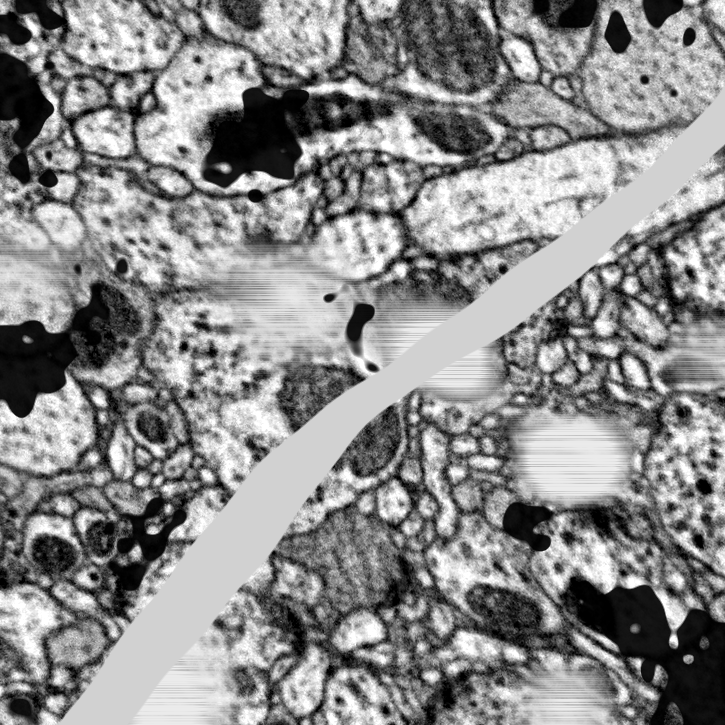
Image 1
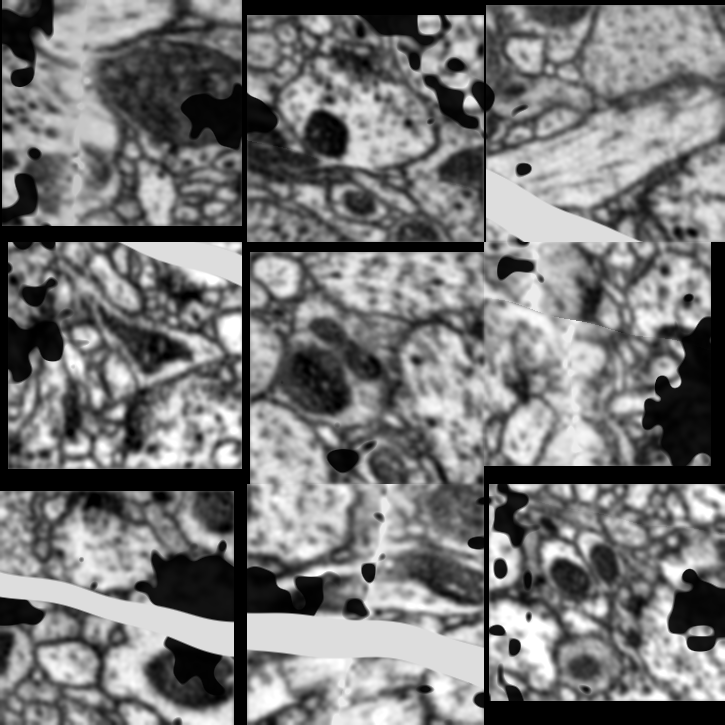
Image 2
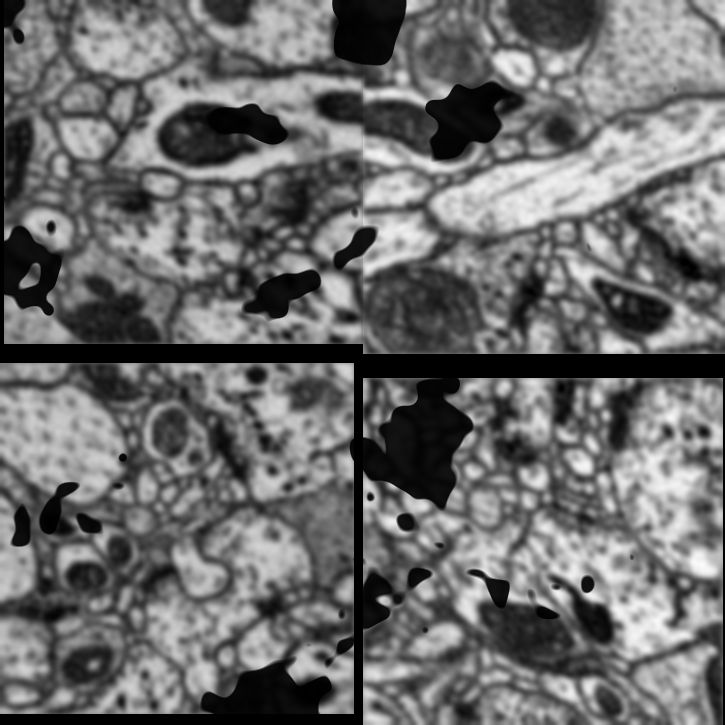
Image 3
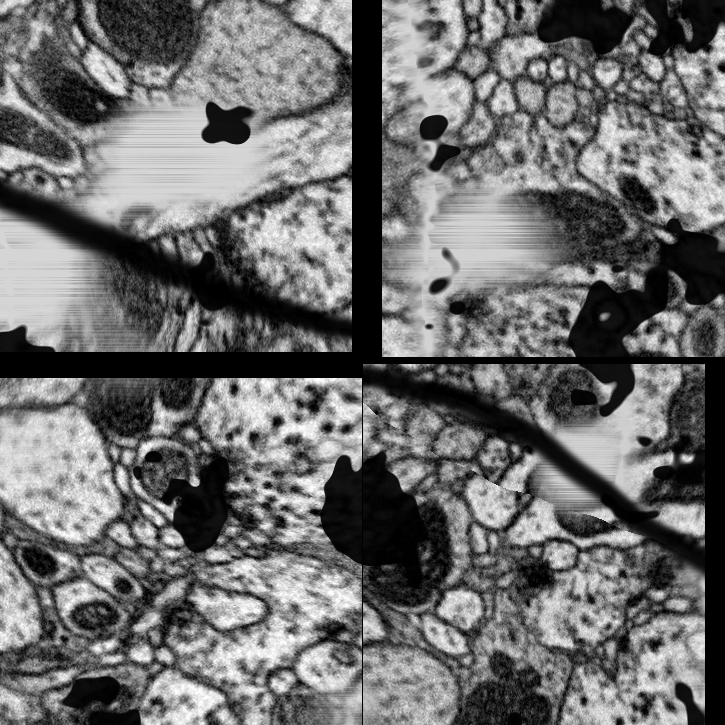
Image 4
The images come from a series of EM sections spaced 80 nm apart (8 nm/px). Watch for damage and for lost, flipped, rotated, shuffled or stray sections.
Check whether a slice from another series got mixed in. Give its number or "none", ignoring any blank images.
none

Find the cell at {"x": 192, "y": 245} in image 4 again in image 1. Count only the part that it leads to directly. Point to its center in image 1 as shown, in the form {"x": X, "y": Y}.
{"x": 645, "y": 324}

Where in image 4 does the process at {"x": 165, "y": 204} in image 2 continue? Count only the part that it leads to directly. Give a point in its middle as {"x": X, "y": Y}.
{"x": 492, "y": 19}

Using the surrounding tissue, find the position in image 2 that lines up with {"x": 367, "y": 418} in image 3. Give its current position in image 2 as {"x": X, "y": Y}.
{"x": 115, "y": 163}

